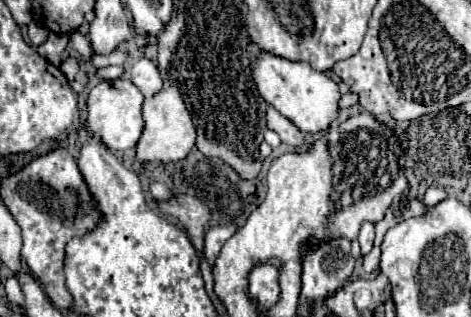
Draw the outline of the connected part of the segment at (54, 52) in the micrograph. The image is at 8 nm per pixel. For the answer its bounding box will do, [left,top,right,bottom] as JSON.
[39,32,69,66]

